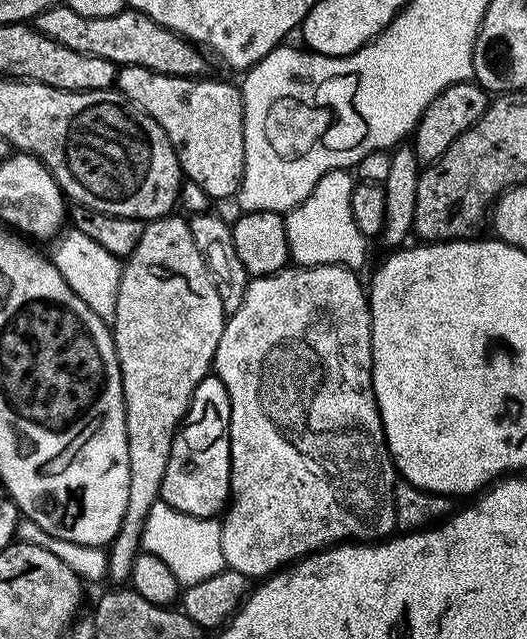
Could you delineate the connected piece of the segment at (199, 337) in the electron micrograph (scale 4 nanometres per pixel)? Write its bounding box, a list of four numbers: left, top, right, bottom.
[106,213,225,585]

